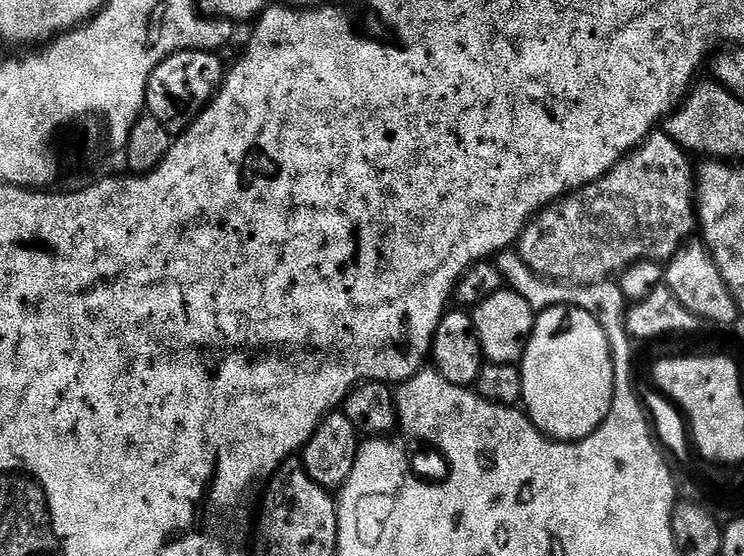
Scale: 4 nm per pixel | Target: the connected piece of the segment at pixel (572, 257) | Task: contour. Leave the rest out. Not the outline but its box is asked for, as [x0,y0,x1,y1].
[518,130,698,284]

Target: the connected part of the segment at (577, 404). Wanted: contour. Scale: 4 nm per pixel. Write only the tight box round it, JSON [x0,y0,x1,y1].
[520,302,616,442]

